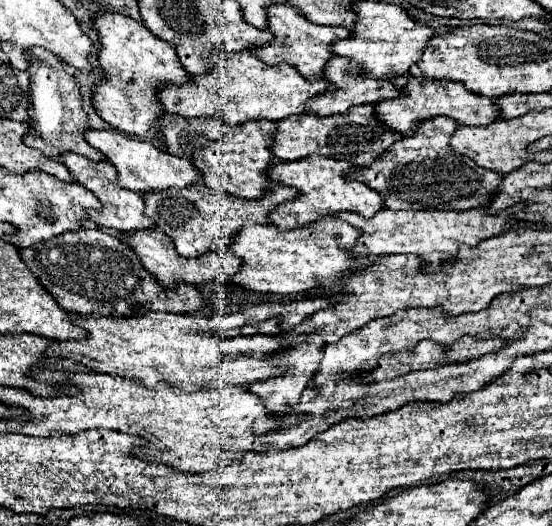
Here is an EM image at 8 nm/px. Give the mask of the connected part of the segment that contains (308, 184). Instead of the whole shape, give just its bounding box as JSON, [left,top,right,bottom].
[271,155,383,229]

